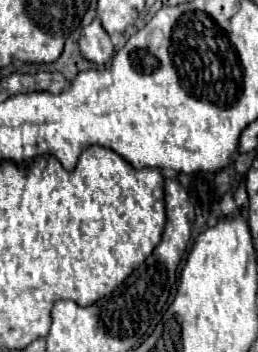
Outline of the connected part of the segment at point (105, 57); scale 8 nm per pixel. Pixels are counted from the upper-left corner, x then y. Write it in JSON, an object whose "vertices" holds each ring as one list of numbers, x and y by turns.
{"vertices":[[94,18,88,26,84,26,84,30,80,34,80,40,78,40,78,46,80,46,82,56,86,60,98,64,98,66,108,64,114,56,114,46,110,42,110,36,102,28,98,18]]}

